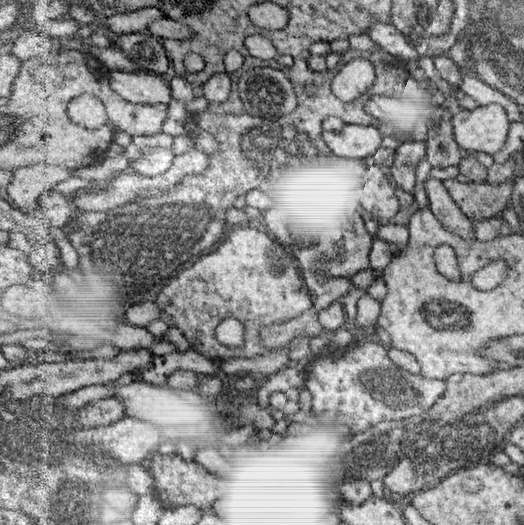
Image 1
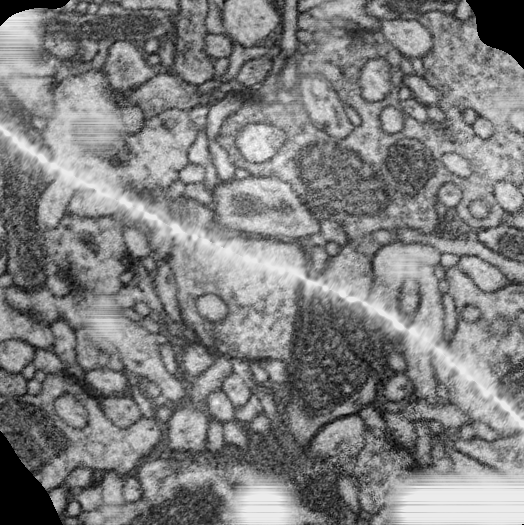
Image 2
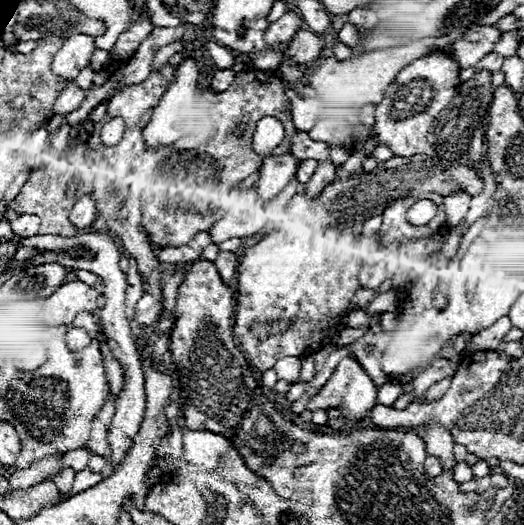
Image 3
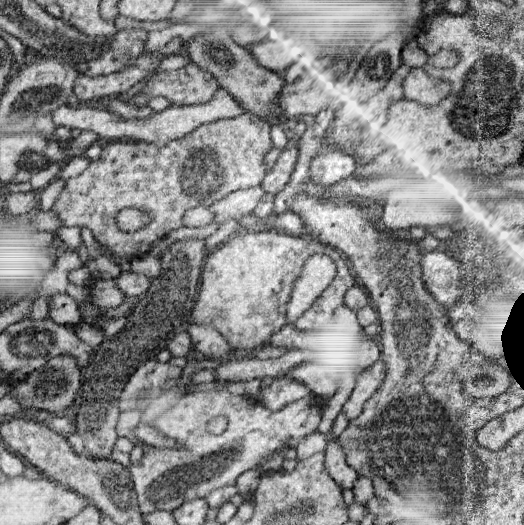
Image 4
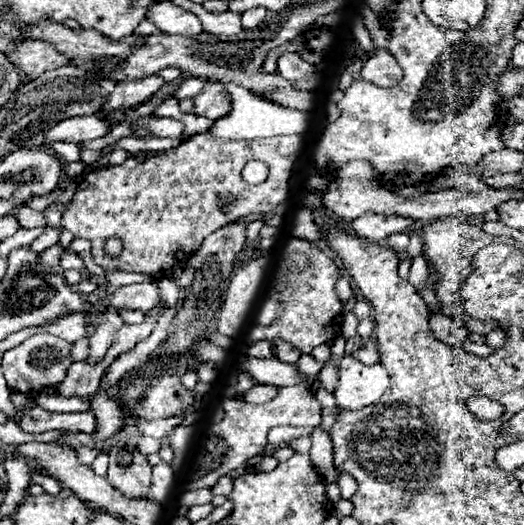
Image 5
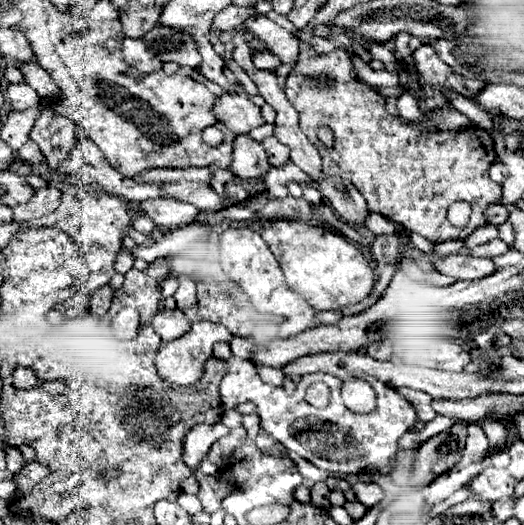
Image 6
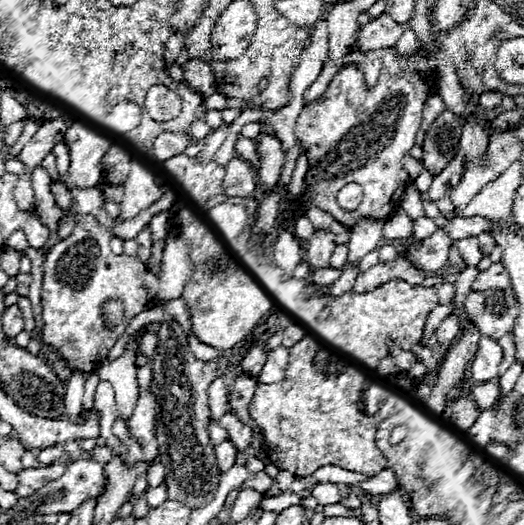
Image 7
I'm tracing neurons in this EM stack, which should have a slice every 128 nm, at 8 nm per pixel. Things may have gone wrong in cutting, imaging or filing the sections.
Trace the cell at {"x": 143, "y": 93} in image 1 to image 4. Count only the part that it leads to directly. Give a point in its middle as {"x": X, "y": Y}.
{"x": 342, "y": 135}

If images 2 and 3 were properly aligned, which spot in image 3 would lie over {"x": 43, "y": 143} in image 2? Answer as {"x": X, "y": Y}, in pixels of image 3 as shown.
{"x": 454, "y": 100}

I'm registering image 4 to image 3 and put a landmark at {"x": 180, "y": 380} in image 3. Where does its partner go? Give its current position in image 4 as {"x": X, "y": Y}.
{"x": 397, "y": 219}

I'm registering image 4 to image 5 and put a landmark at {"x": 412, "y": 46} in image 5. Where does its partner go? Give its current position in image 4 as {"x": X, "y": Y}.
{"x": 448, "y": 64}

